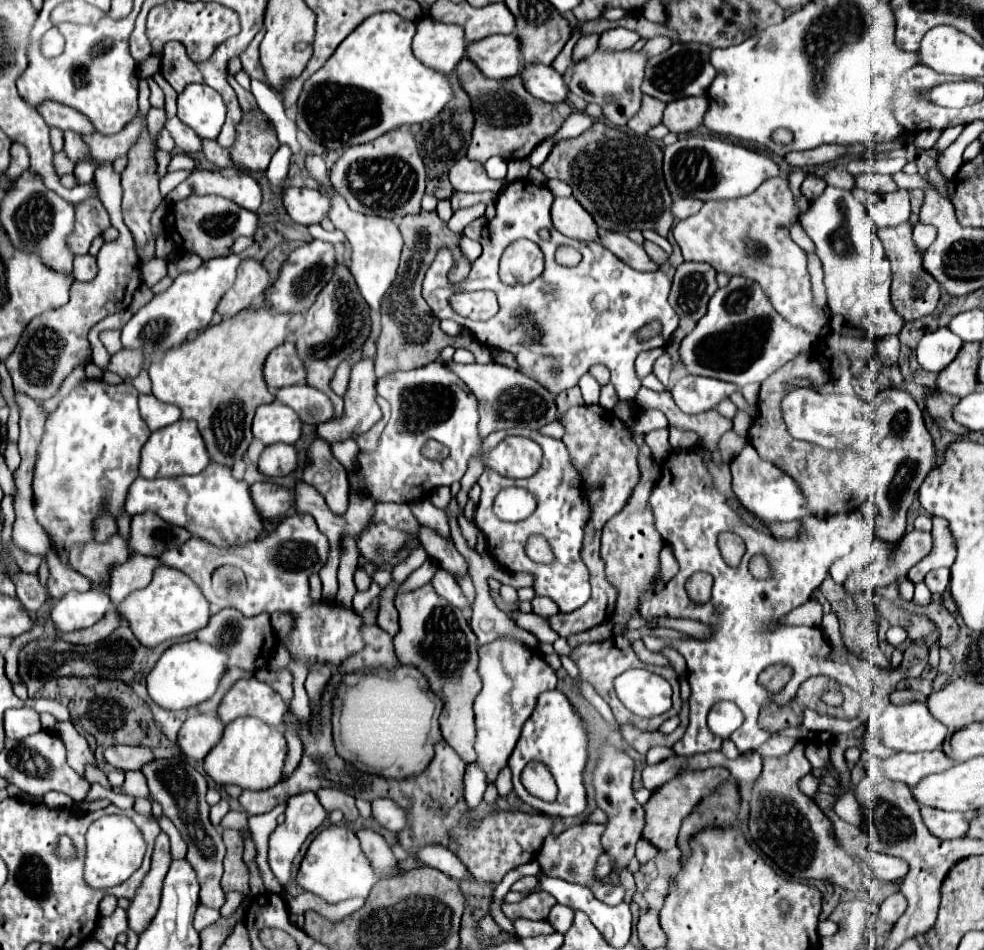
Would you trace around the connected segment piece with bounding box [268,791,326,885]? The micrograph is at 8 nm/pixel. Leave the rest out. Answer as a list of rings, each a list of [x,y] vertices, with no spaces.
[[[304,791],[300,795],[292,795],[288,799],[288,807],[286,807],[286,821],[282,825],[278,825],[274,829],[274,833],[270,835],[270,849],[268,849],[268,863],[270,863],[270,869],[274,871],[276,879],[286,885],[290,881],[290,871],[292,871],[292,861],[294,857],[298,855],[302,843],[308,839],[308,835],[312,831],[316,831],[322,821],[326,819],[326,811],[324,807],[320,805],[320,801],[316,799],[316,795],[312,791]]]

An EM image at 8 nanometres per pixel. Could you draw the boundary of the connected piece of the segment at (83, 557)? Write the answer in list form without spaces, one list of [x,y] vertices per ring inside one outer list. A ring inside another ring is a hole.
[[[116,533],[106,543],[76,543],[68,553],[68,563],[86,575],[94,585],[100,585],[108,581],[108,563],[124,563],[126,557],[126,541],[120,533]]]

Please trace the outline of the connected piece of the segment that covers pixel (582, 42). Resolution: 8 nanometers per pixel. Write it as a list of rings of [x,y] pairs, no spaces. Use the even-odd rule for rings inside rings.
[[[596,33],[582,35],[574,47],[574,61],[580,61],[580,59],[584,59],[584,55],[590,55],[598,47],[598,39],[600,39],[600,35],[596,35]]]

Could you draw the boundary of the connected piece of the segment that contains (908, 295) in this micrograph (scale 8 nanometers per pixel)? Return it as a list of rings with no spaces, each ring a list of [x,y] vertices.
[[[902,223],[900,227],[884,227],[878,233],[880,233],[880,241],[886,247],[886,255],[892,263],[892,303],[894,303],[896,311],[902,315],[904,321],[914,321],[924,315],[930,315],[938,305],[940,285],[934,279],[930,279],[932,275],[928,275],[920,267],[922,253],[918,253],[914,249],[910,223]]]

